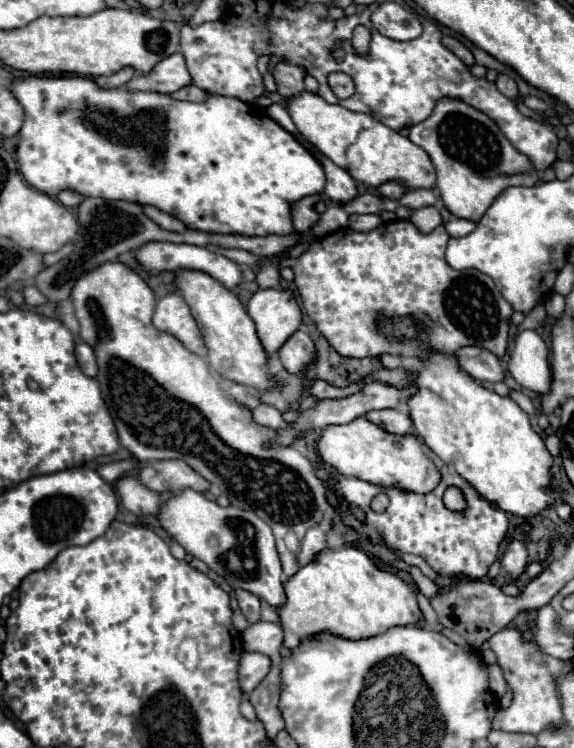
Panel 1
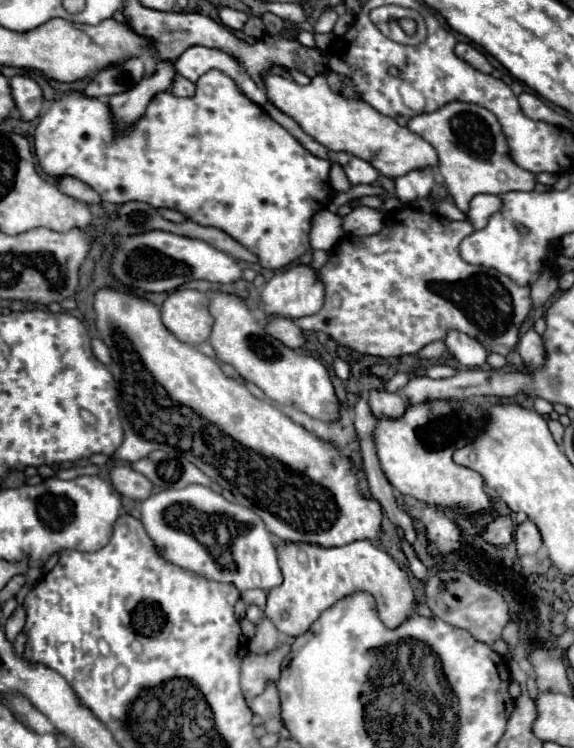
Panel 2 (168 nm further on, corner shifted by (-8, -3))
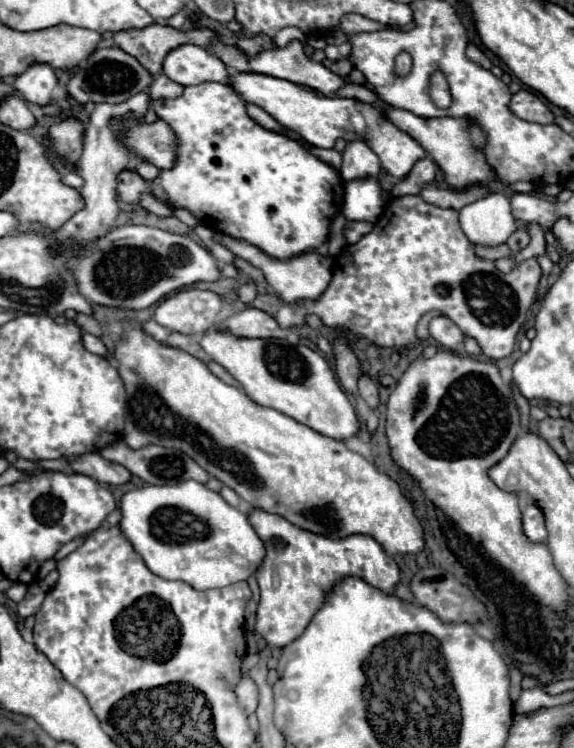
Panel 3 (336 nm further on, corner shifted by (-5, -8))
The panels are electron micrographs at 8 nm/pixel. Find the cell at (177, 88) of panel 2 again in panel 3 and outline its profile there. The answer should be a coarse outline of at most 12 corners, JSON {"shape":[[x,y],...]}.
{"shape":[[163,73],[149,85],[151,99],[181,97],[183,87]]}

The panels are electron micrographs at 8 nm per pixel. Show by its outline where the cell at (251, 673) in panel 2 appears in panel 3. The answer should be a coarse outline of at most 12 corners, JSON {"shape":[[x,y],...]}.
{"shape":[[243,675],[235,687],[241,707],[251,715],[257,709],[257,685]]}

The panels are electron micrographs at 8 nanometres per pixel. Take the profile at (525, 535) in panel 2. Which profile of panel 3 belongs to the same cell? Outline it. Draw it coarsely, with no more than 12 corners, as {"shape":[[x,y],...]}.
{"shape":[[533,501],[523,511],[523,535],[531,543],[547,539],[543,515]]}

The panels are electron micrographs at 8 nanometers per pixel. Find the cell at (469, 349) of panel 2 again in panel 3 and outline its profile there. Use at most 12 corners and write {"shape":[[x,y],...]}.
{"shape":[[433,317],[431,337],[451,353],[463,353],[463,333],[447,317]]}

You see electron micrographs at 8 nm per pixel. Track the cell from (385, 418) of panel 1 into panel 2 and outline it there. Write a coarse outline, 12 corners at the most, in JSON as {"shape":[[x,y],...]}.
{"shape":[[370,390],[376,418],[398,418],[404,398],[386,390]]}

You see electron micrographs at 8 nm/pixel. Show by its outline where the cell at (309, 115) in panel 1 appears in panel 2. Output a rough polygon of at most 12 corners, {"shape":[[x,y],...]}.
{"shape":[[264,74],[268,102],[328,150],[398,178],[438,162],[424,138],[324,74]]}

